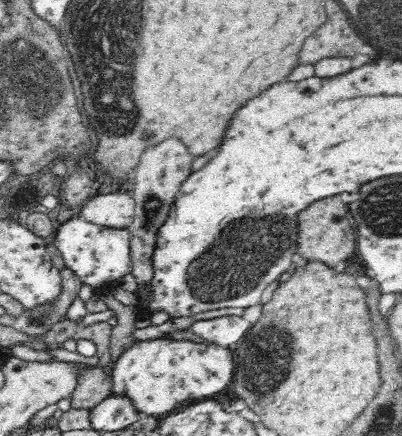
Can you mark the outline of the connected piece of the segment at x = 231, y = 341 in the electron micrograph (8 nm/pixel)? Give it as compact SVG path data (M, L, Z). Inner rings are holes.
M226 315L196 321L188 328L188 331L216 345L239 347L250 327L251 324L242 316Z

